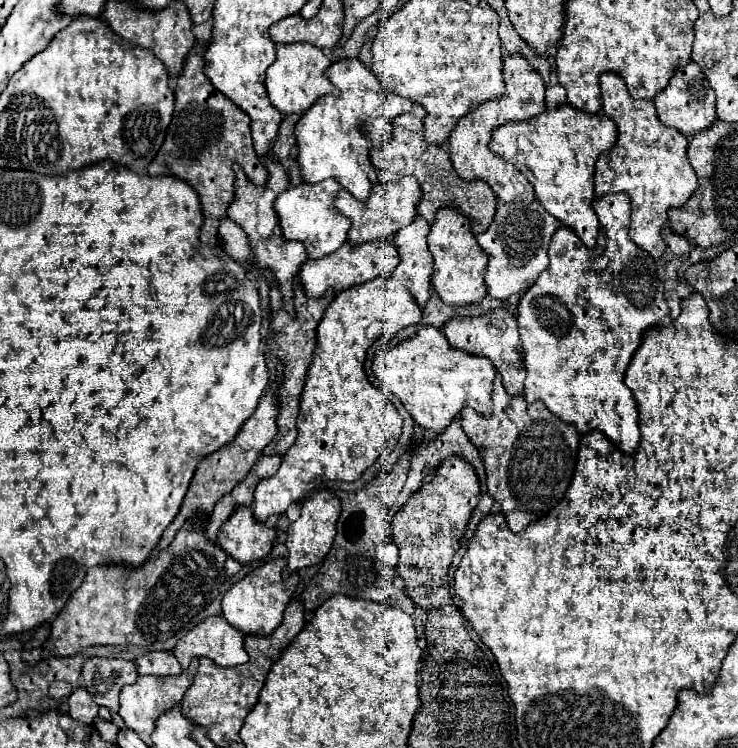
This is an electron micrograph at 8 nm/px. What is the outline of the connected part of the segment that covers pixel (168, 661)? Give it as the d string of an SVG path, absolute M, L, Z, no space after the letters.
M164 650L142 654L142 656L138 656L136 664L138 664L138 674L168 676L168 674L178 674L182 670L176 656L172 652L164 652Z

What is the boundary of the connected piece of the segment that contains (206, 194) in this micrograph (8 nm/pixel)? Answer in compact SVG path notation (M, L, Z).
M196 44L186 58L182 74L176 78L176 108L166 132L162 150L148 166L150 176L176 176L190 182L200 196L204 224L200 230L200 242L204 246L218 246L218 220L226 216L226 208L234 198L234 170L232 162L238 162L254 184L266 182L266 168L258 160L250 138L250 118L230 98L220 94L208 76L204 74L204 52L208 44Z

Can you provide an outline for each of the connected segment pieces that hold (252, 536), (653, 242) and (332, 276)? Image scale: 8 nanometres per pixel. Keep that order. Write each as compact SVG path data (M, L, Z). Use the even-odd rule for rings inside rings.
M236 506L230 518L218 530L218 544L226 550L228 556L240 562L262 560L276 538L276 528L268 528L264 522L258 522L250 506Z
M600 74L600 88L602 110L614 118L618 126L618 140L608 152L600 154L596 162L596 194L604 196L608 192L628 192L632 198L632 222L628 234L638 246L642 246L642 250L658 260L664 254L660 230L668 220L668 208L682 206L692 196L694 186L698 186L698 178L686 156L686 136L658 120L652 100L634 100L620 74Z
M344 242L334 254L328 254L326 258L318 258L318 262L310 262L310 258L302 264L300 278L302 286L308 296L318 298L324 294L326 288L344 290L354 284L368 282L370 278L376 278L380 274L392 272L400 264L400 256L394 244L390 242L364 242L362 246L350 246L350 242Z

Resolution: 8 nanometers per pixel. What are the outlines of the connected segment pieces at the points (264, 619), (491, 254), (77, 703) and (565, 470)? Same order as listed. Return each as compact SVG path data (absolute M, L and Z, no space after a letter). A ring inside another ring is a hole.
M284 558L268 560L262 566L254 568L250 574L246 574L240 582L230 586L230 590L222 598L224 618L232 626L242 630L244 634L262 634L262 636L270 634L282 622L284 608L290 602L290 598L294 596L294 590L298 584L298 574L296 572L286 574L284 568L286 568Z
M500 202L494 214L494 220L488 230L476 236L480 248L488 254L488 272L486 272L486 290L496 300L506 300L512 294L522 294L528 290L538 274L550 266L548 246L552 234L562 226L554 220L552 214L546 214L544 206L534 202Z
M74 688L72 694L68 696L68 706L70 706L70 716L74 720L80 720L80 722L86 722L86 724L92 724L96 714L98 714L98 706L92 702L90 694L86 688Z
M494 380L492 414L482 416L462 408L460 422L466 436L480 450L486 466L488 494L500 502L508 528L522 532L530 522L548 514L566 494L576 468L580 434L568 422L560 422L542 402L528 404L522 394L508 396L502 380Z

